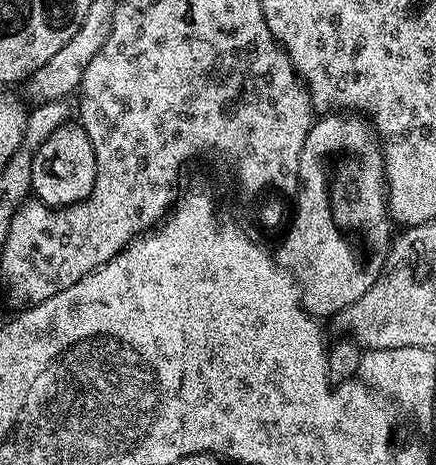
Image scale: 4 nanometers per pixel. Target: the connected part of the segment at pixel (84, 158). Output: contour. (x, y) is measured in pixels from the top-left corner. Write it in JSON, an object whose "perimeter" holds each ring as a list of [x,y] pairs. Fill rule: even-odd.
{"perimeter":[[[65,123],[52,131],[32,159],[31,190],[33,196],[45,205],[75,205],[87,197],[96,183],[96,151],[92,147],[92,139],[88,139],[81,124],[72,124]]]}

